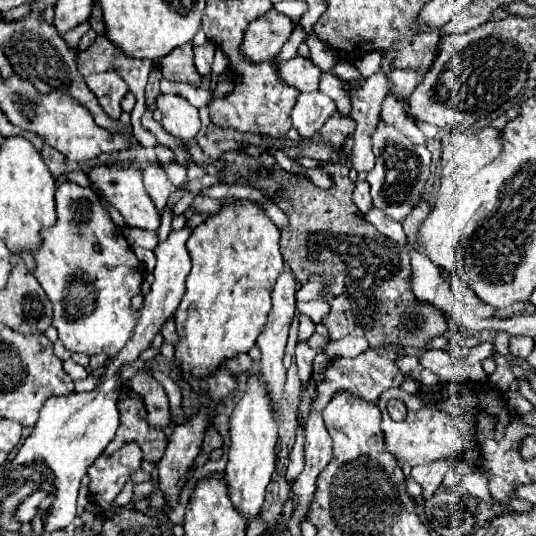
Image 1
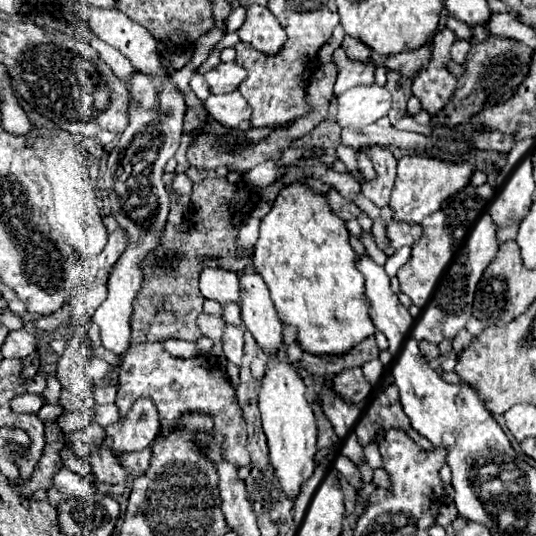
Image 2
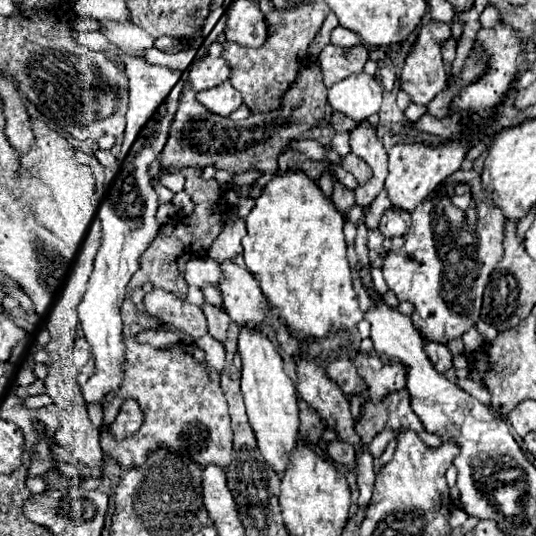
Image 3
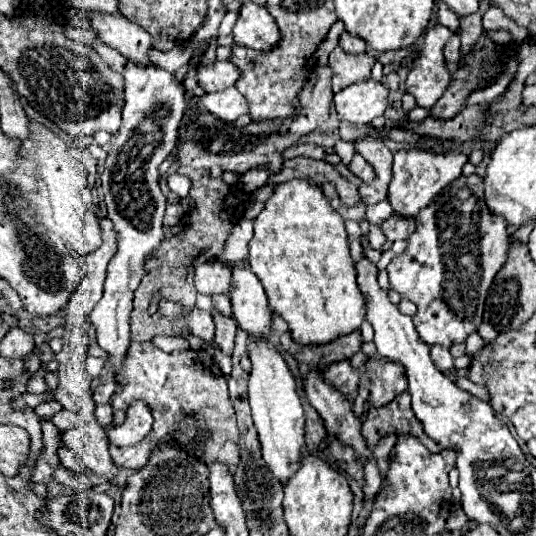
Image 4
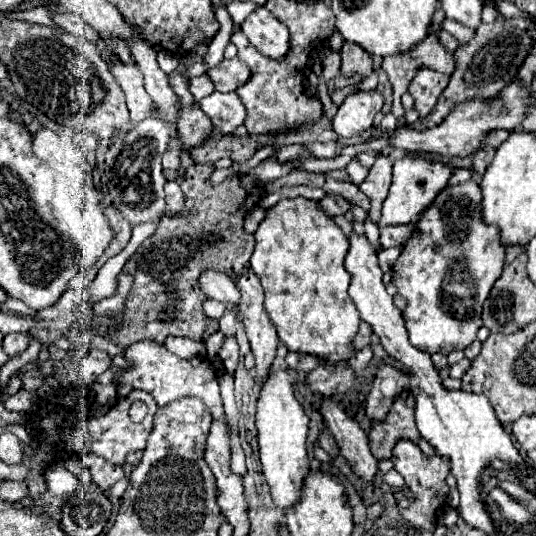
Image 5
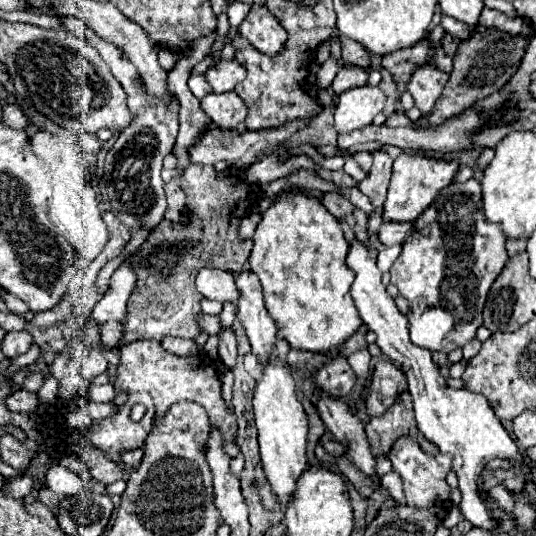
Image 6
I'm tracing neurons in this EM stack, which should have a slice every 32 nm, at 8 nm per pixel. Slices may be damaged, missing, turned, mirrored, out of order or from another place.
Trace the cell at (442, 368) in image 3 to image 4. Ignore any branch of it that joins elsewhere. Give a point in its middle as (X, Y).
(444, 360)

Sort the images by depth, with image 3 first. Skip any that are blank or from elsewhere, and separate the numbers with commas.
3, 4, 2, 6, 5, 1

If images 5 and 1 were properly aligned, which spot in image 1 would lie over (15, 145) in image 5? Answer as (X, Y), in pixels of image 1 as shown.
(520, 145)

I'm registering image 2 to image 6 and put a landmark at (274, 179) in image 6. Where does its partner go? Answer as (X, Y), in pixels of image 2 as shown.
(276, 180)

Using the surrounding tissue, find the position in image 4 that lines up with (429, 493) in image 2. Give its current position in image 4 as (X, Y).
(436, 497)

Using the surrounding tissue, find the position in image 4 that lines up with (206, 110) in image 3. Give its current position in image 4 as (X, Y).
(211, 113)

